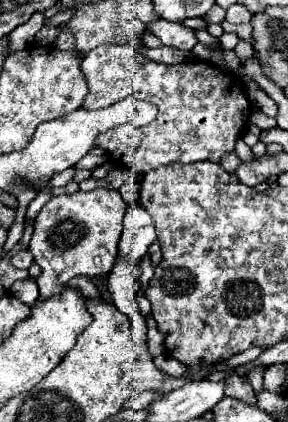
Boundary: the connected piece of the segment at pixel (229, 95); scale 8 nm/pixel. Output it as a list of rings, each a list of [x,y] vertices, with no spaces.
[[[110,43],[92,49],[84,61],[82,71],[88,83],[88,95],[82,109],[102,109],[122,97],[134,97],[154,103],[158,117],[144,127],[114,127],[98,135],[94,147],[104,149],[116,161],[148,173],[168,163],[218,163],[226,151],[234,151],[236,137],[248,123],[252,105],[242,91],[242,81],[228,71],[222,71],[208,61],[184,61],[164,65],[142,57],[128,43]]]

